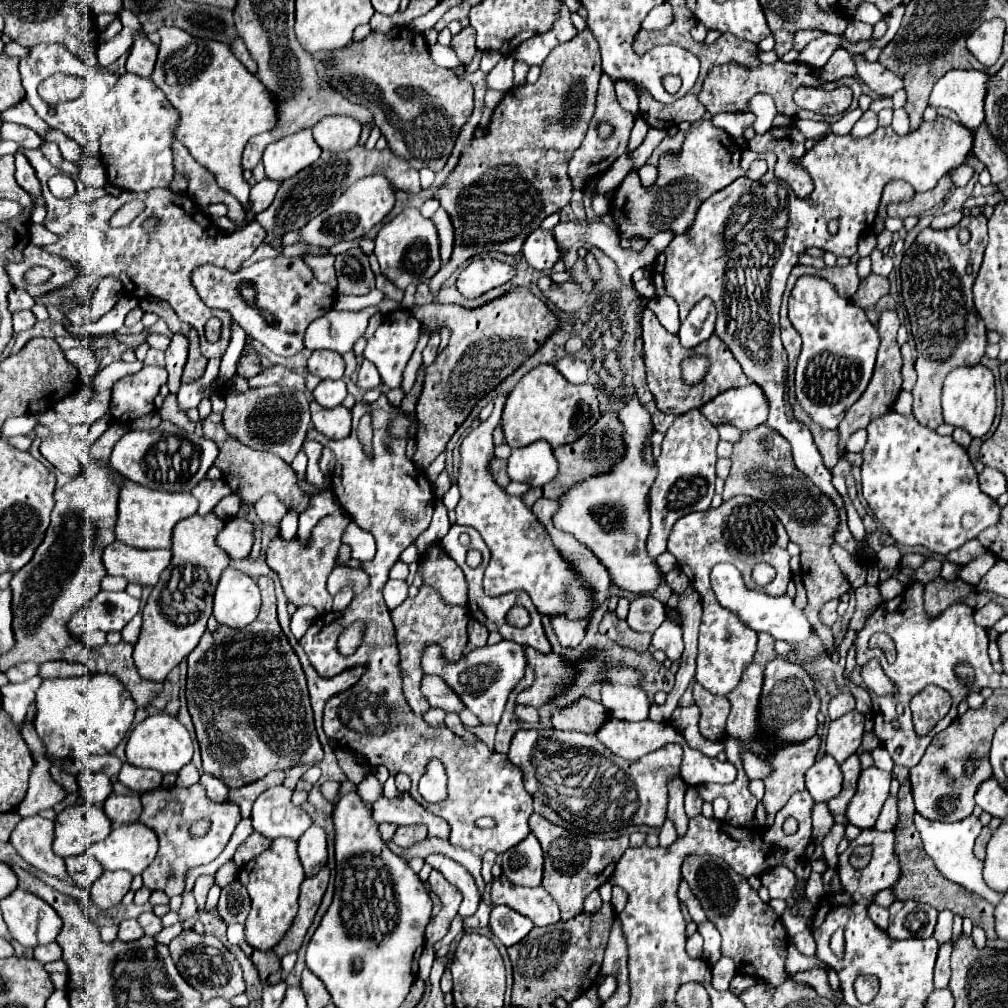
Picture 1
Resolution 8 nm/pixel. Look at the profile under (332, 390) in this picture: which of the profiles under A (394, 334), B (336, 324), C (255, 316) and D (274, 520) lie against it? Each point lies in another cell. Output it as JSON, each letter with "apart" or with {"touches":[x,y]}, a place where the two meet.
{"A":"apart","B":"apart","C":"apart","D":"apart"}

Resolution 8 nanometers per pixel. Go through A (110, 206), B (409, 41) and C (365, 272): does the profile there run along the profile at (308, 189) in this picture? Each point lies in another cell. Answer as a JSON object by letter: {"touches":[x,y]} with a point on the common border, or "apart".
{"A":{"touches":[262,226]},"B":{"touches":[403,159]},"C":"apart"}

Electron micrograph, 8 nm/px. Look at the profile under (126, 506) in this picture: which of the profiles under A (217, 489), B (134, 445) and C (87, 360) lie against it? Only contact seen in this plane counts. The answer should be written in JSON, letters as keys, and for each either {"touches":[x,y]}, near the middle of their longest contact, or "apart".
{"A":{"touches":[196,500]},"B":{"touches":[153,488]},"C":"apart"}

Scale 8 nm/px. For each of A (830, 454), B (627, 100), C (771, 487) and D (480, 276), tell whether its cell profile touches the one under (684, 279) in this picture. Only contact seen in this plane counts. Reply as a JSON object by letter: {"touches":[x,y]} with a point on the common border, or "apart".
{"A":{"touches":[817,449]},"B":"apart","C":{"touches":[807,476]},"D":"apart"}

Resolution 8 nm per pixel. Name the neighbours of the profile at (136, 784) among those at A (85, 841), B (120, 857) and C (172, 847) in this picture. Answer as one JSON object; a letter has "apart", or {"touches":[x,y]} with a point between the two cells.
{"A":"apart","B":"apart","C":{"touches":[150,790]}}

